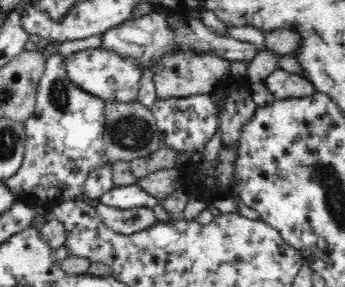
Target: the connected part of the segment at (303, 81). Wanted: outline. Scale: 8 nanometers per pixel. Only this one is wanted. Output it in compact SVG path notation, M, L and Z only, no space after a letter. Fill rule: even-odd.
M277 68L265 77L263 83L275 100L283 100L288 97L307 97L317 90L307 78L287 73L281 68Z

